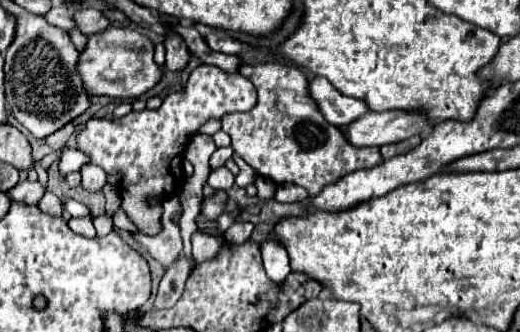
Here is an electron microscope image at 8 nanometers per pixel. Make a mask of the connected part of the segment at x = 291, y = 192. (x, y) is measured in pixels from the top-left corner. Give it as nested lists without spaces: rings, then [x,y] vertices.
[[[279,185],[274,199],[281,203],[295,203],[295,201],[305,201],[307,193],[299,185]]]

